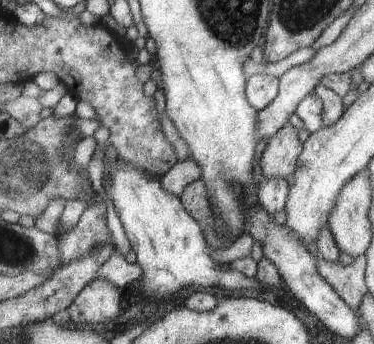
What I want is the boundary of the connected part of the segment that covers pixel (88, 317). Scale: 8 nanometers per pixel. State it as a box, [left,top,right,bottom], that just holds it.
[68,277,122,325]

